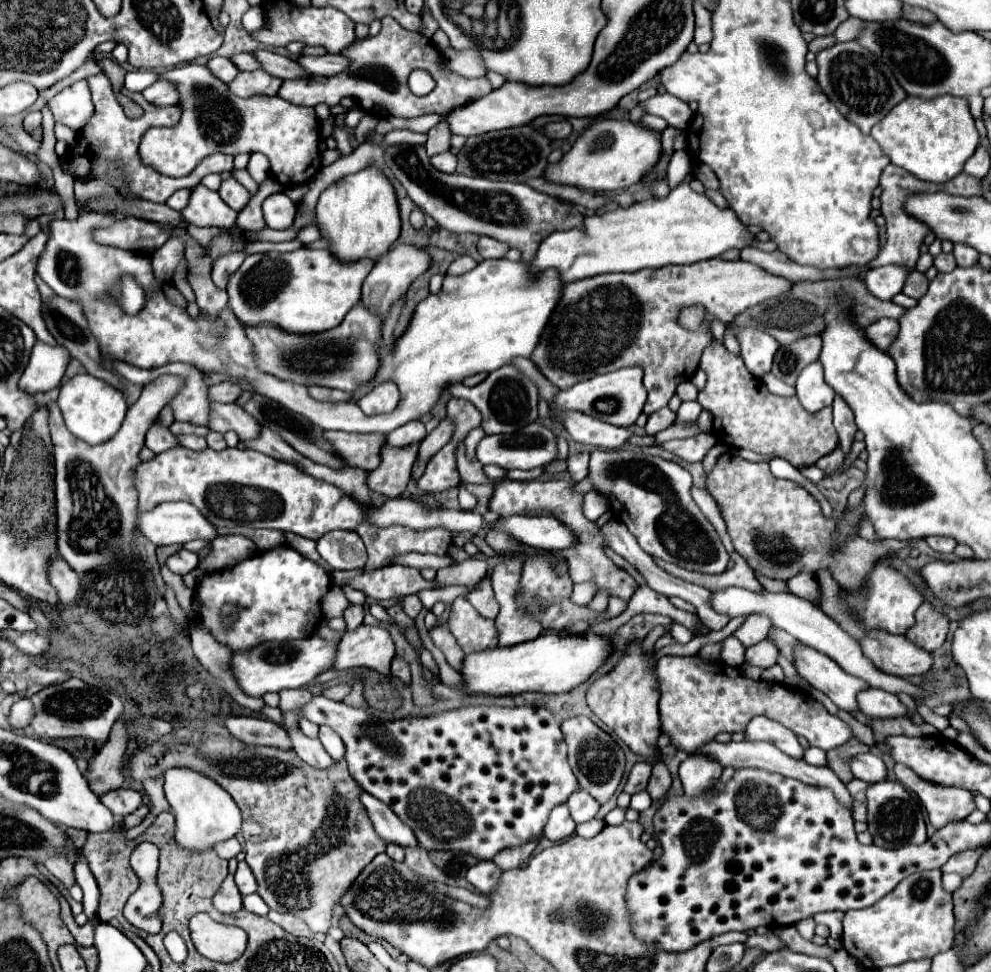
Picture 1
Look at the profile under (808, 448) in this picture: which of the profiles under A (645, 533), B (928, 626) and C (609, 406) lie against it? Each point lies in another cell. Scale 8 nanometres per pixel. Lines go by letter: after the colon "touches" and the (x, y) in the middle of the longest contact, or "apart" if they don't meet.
A: apart
B: apart
C: apart

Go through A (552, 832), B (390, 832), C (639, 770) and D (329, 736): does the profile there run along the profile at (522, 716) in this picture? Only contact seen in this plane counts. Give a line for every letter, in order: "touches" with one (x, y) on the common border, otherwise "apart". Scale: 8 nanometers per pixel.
A: touches (549, 815)
B: touches (393, 812)
C: apart
D: touches (339, 737)

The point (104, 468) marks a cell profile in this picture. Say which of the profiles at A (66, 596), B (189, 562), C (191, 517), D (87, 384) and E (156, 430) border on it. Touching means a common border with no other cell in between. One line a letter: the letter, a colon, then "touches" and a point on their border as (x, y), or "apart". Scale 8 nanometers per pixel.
A: touches (69, 565)
B: apart
C: touches (135, 521)
D: touches (84, 440)
E: touches (146, 432)

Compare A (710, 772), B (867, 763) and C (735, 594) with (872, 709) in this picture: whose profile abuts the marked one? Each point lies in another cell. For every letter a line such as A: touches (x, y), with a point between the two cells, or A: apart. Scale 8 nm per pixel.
A: apart
B: apart
C: touches (883, 690)

